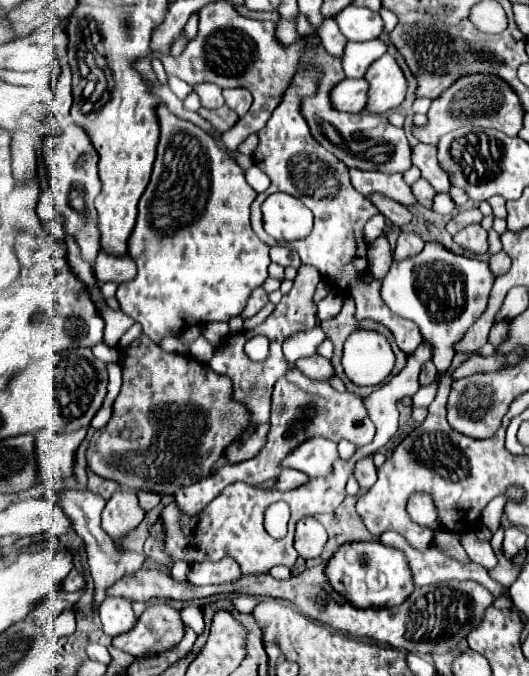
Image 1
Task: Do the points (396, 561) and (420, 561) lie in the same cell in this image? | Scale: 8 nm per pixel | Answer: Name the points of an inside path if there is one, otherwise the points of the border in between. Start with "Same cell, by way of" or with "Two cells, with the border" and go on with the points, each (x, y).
Two cells, with the border (378, 540), (386, 546), (400, 549), (406, 555), (413, 574), (415, 587)

